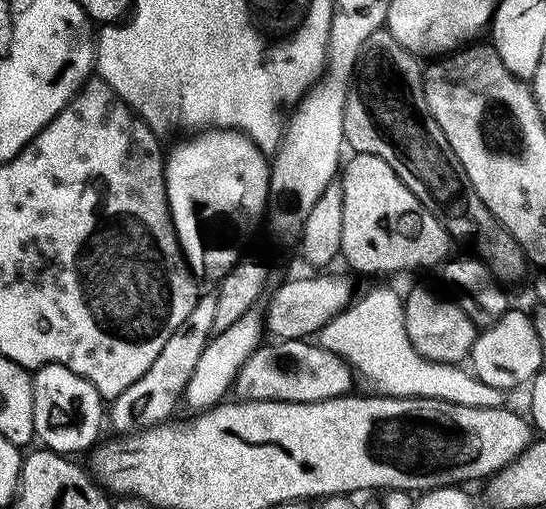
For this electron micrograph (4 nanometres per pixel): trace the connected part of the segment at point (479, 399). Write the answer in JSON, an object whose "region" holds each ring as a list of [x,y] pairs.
{"region":[[[375,289],[363,298],[352,300],[347,308],[332,317],[317,334],[318,344],[335,353],[372,385],[376,394],[385,397],[436,397],[441,401],[452,401],[458,405],[489,405],[497,397],[496,390],[483,385],[466,368],[455,365],[442,365],[440,361],[427,361],[411,346],[405,331],[402,296],[398,297],[391,289]]]}

